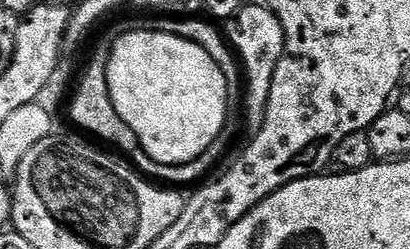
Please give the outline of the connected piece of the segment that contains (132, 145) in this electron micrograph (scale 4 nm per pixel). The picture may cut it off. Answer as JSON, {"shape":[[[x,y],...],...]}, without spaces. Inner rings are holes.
{"shape":[[[103,59],[94,61],[89,66],[88,73],[81,78],[80,85],[77,86],[76,93],[72,96],[72,120],[82,131],[89,132],[89,134],[84,134],[89,137],[97,136],[98,139],[113,144],[117,148],[117,150],[115,149],[117,153],[125,152],[125,154],[120,154],[127,157],[145,177],[151,178],[153,181],[163,182],[168,186],[184,186],[180,184],[195,185],[200,180],[196,172],[168,172],[172,165],[159,164],[158,161],[152,160],[144,153],[134,130],[130,130],[130,126],[126,126],[126,122],[122,122],[118,110],[114,110],[114,102],[108,93],[108,70]]]}

